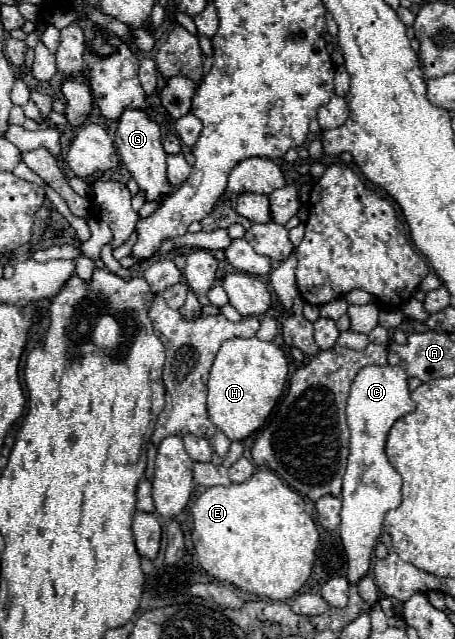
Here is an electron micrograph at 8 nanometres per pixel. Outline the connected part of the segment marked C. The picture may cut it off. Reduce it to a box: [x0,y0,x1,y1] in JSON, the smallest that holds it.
[341,366,415,584]

